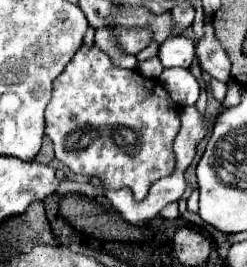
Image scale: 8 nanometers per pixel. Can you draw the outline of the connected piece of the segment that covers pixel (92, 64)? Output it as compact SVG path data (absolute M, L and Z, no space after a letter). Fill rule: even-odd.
M82 46L68 62L66 70L54 80L52 100L46 108L46 136L54 144L56 158L66 164L74 174L96 176L104 182L106 190L128 186L136 200L148 192L148 184L160 180L174 168L172 140L180 130L178 106L170 100L168 92L158 80L144 78L136 70L120 70L110 64L110 58L94 48Z

